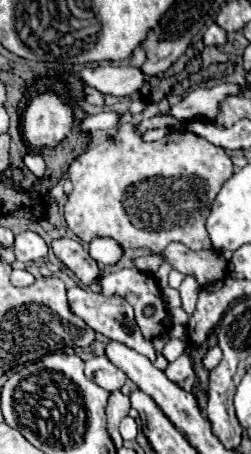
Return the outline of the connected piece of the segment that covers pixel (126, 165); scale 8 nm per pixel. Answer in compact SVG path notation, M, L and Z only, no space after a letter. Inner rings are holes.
M122 123L114 137L100 145L88 147L70 163L68 177L74 189L64 205L66 223L84 243L90 243L94 237L112 237L124 249L146 247L152 253L164 251L164 247L172 241L180 241L192 251L212 249L212 243L208 241L208 233L204 229L204 217L208 215L208 209L216 193L220 191L220 185L224 185L224 181L228 181L232 173L234 165L226 151L190 131L172 131L160 141L146 143L142 141L134 125Z

